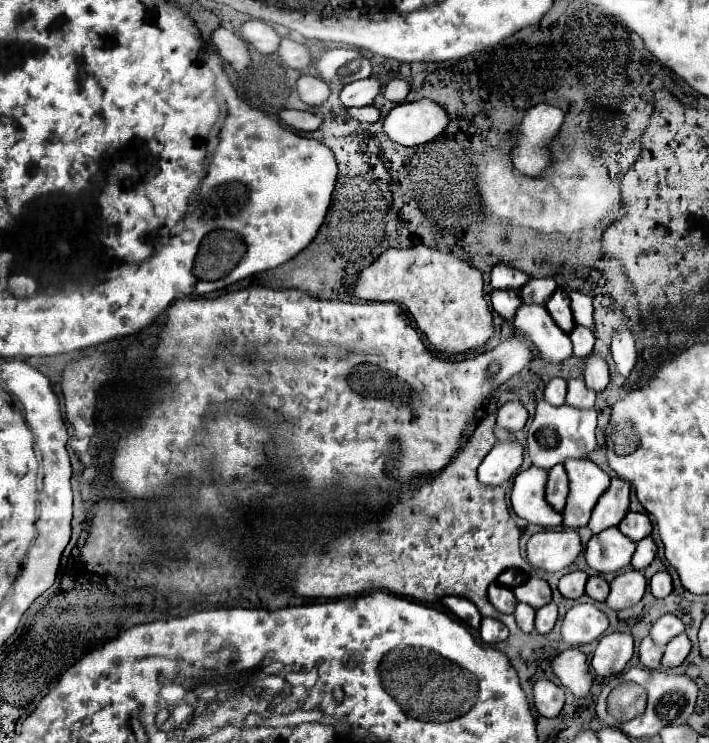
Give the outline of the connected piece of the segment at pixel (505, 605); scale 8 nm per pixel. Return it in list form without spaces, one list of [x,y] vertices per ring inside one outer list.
[[[493,583],[489,587],[489,601],[501,613],[513,613],[515,605],[517,605],[517,599],[515,599],[513,591],[509,587],[499,585],[499,583]]]

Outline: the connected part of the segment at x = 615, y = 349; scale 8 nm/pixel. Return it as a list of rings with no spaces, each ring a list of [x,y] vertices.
[[[621,325],[615,333],[613,333],[613,343],[611,343],[611,355],[613,361],[617,365],[617,373],[621,373],[623,377],[629,377],[635,359],[637,359],[637,351],[635,351],[635,337],[631,333],[629,327]]]

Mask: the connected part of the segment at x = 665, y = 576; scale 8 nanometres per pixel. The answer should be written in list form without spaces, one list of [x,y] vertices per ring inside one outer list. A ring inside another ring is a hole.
[[[659,571],[651,577],[649,581],[649,589],[653,593],[653,597],[661,599],[661,597],[667,597],[671,591],[673,591],[673,585],[671,585],[671,575],[667,571]]]

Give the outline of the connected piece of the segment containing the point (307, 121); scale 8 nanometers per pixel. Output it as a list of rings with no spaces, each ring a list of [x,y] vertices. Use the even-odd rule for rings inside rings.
[[[283,109],[279,113],[281,121],[297,131],[315,131],[321,125],[321,115],[311,111],[297,111],[297,109]]]

